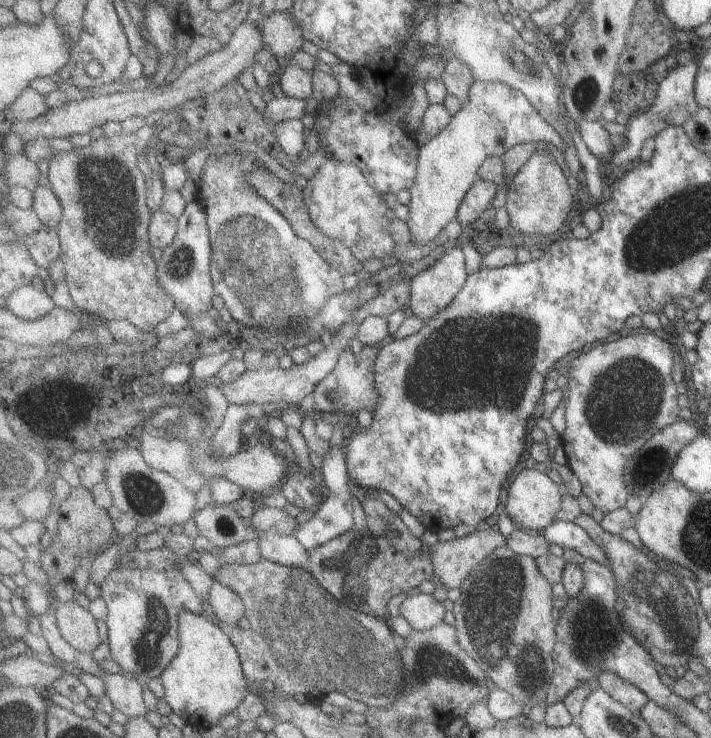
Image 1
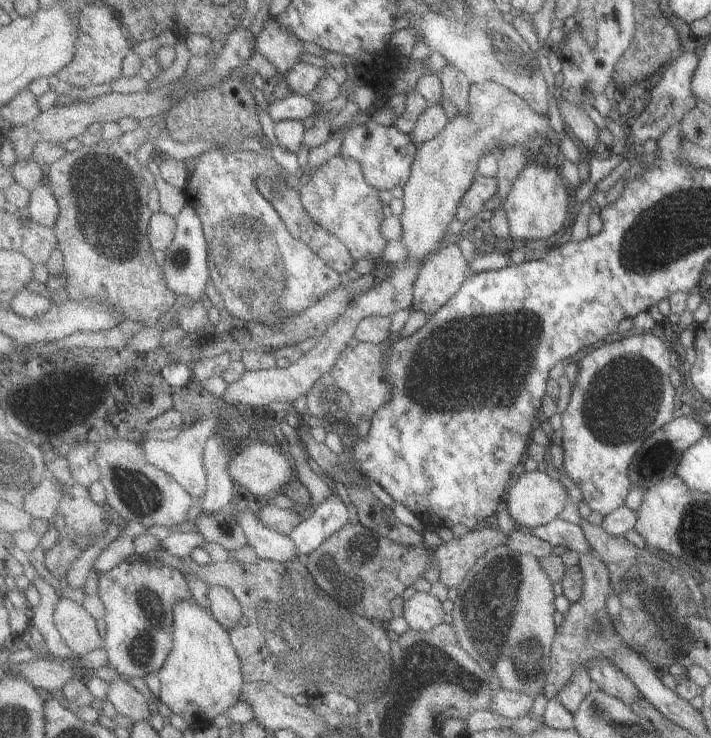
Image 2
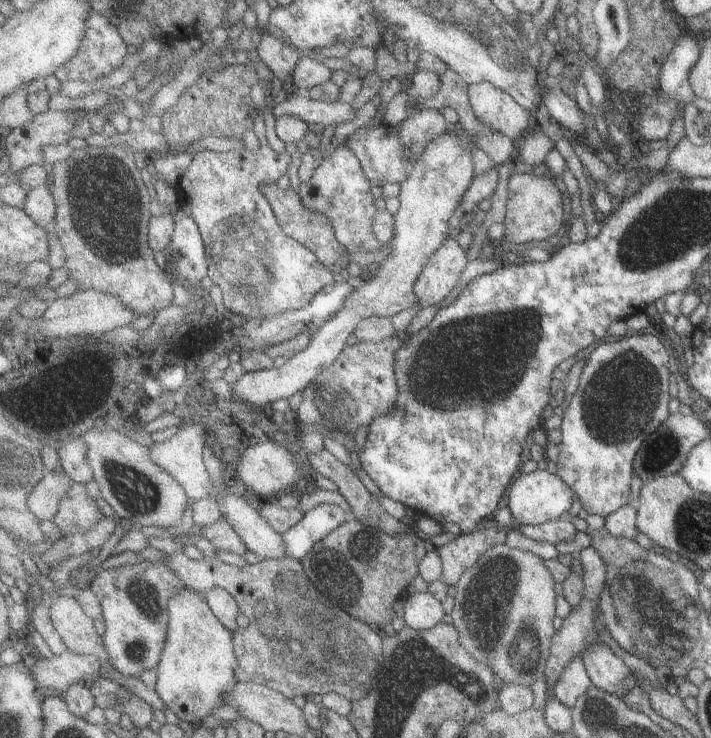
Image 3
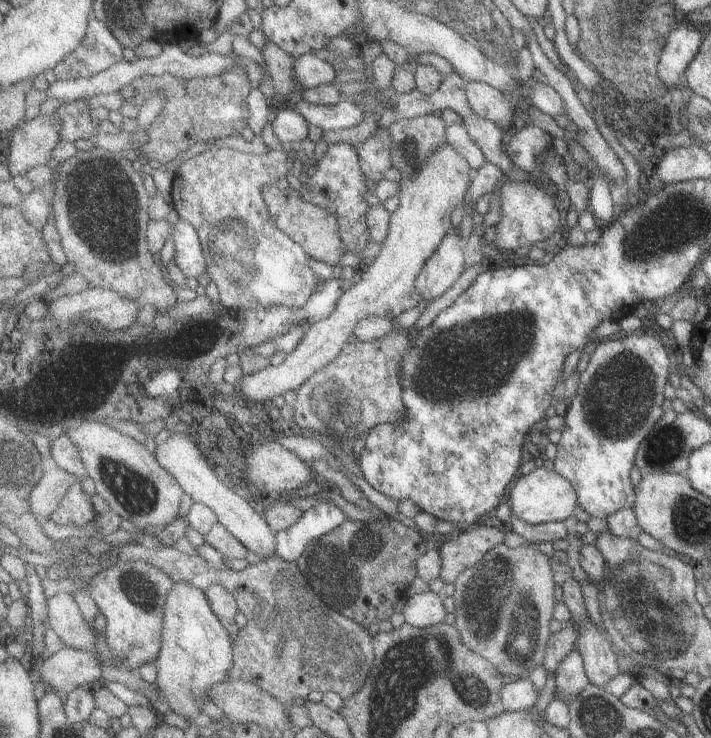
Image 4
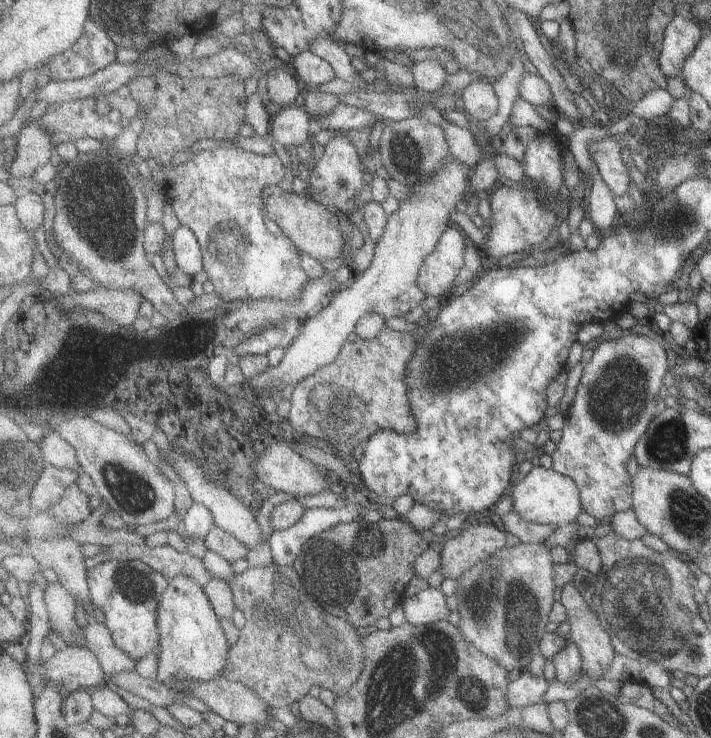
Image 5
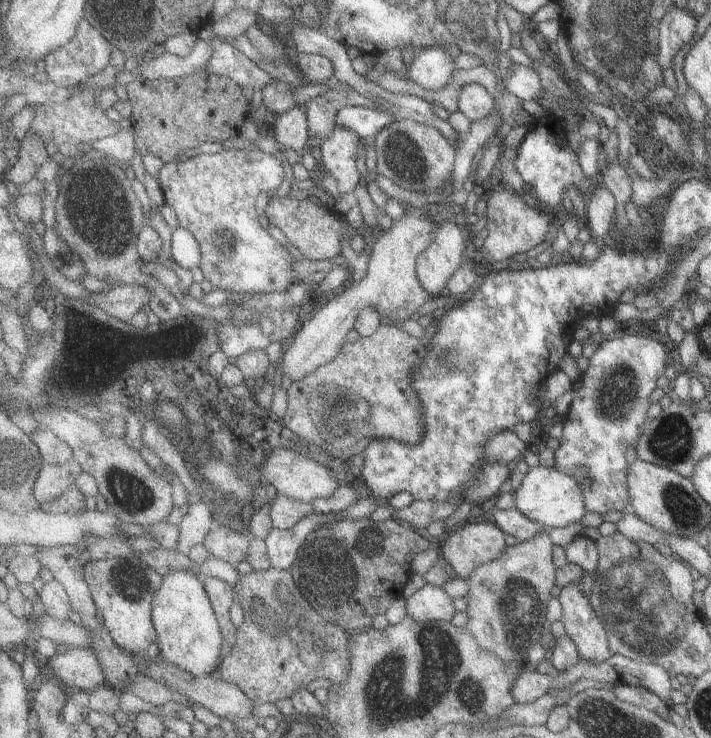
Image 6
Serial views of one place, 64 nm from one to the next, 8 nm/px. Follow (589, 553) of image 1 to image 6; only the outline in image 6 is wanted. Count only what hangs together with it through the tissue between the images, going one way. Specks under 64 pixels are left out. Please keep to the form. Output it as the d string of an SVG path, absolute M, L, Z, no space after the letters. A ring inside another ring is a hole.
M493 506L493 510L489 510L489 514L493 516L493 522L507 534L507 536L517 536L519 542L533 538L535 534L539 534L539 530L543 530L543 526L539 522L529 520L525 514L521 514L515 506L513 508L501 508L501 506Z

